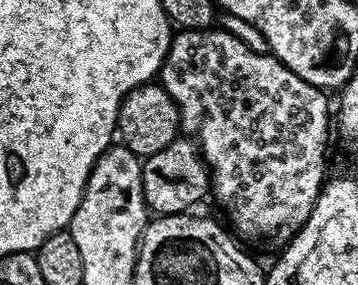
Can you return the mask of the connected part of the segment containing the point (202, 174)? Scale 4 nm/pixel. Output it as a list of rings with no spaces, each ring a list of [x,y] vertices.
[[[178,138],[158,153],[144,157],[143,179],[145,203],[154,213],[175,216],[188,213],[201,199],[211,192],[209,167],[201,156],[200,147],[192,139]]]

